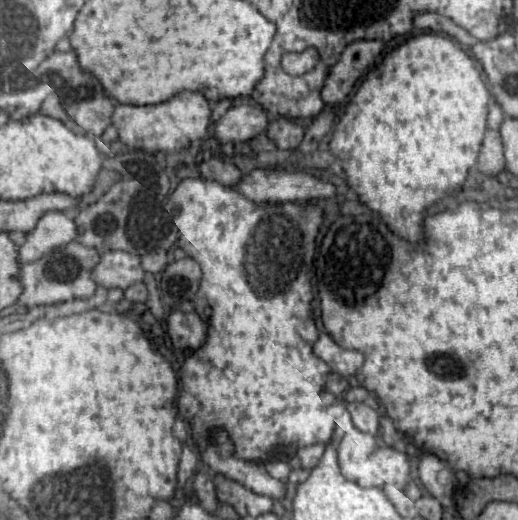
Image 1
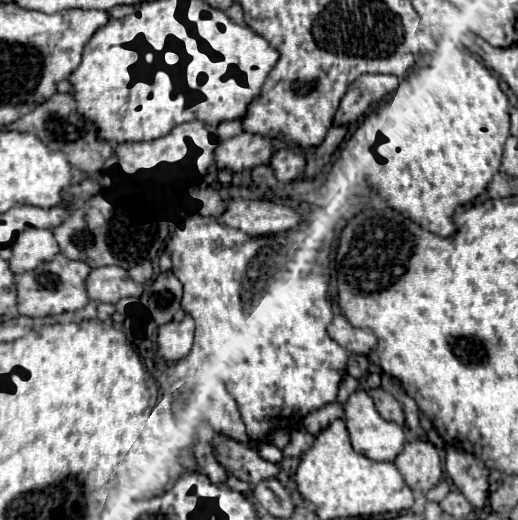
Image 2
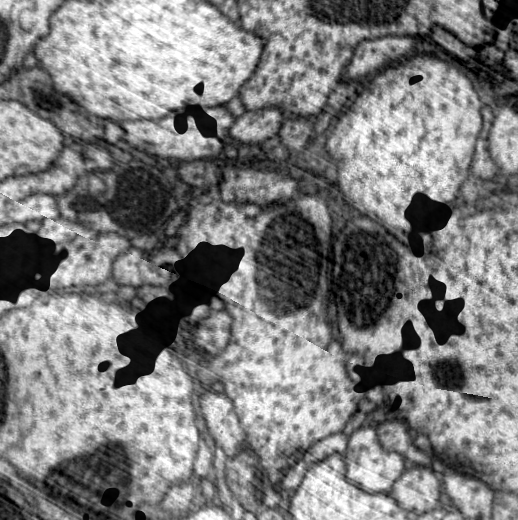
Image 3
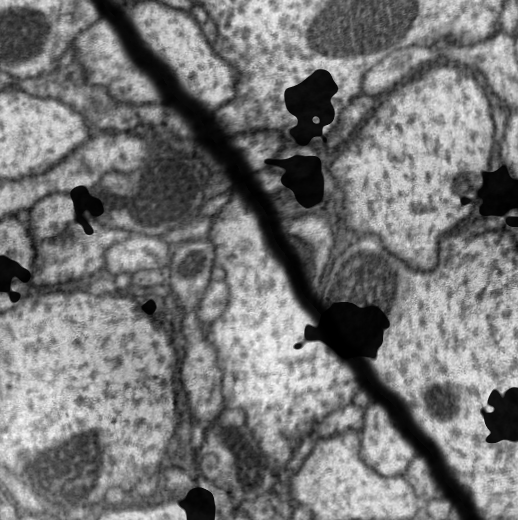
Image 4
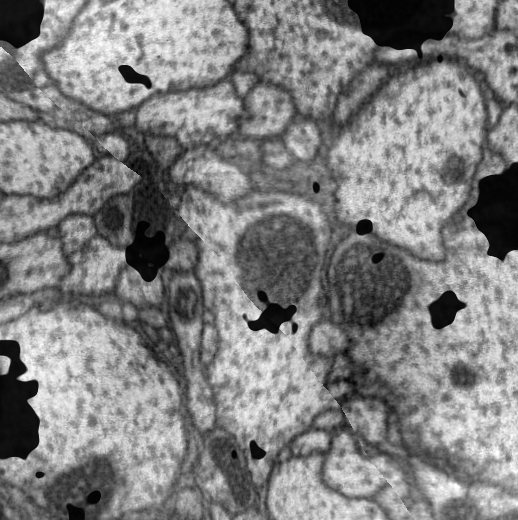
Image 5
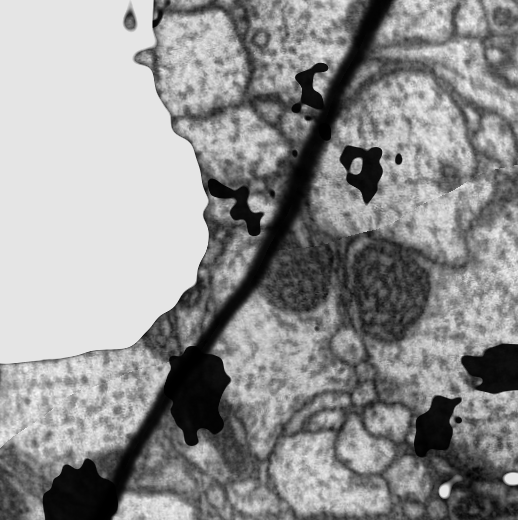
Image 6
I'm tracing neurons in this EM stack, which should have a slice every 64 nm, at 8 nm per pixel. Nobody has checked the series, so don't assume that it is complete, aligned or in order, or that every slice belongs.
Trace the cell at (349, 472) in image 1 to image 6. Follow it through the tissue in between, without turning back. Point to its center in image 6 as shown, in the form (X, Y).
(366, 454)

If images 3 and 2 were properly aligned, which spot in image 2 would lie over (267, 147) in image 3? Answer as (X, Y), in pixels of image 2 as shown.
(263, 176)

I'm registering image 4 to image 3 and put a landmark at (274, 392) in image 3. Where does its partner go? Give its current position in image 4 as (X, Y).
(271, 364)

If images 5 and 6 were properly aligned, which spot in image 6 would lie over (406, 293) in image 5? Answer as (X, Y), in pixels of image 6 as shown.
(420, 297)

